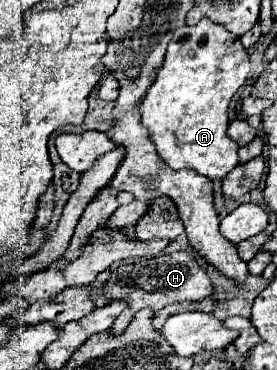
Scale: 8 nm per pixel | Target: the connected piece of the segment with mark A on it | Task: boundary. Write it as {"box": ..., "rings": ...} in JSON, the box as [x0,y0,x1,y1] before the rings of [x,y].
{"box":[141,19,249,179],"rings":[[[201,19],[197,25],[183,25],[173,31],[171,43],[167,47],[163,65],[155,69],[155,79],[151,81],[147,95],[141,103],[141,125],[149,131],[151,141],[155,143],[157,155],[171,169],[193,169],[209,179],[223,179],[237,163],[239,145],[227,137],[227,109],[231,97],[245,83],[249,75],[249,55],[241,45],[239,37],[227,31],[223,25],[213,23],[211,19]]]}

